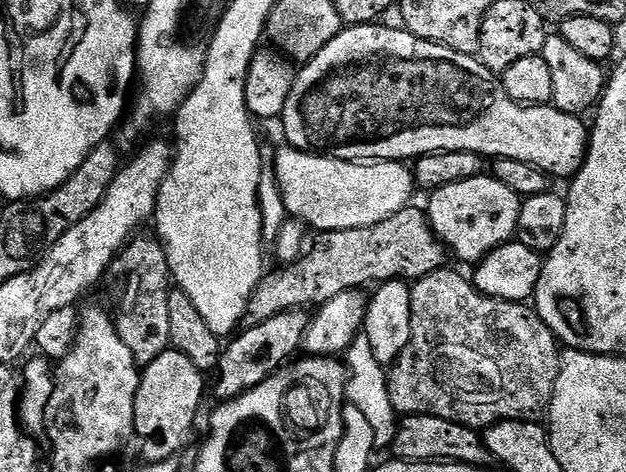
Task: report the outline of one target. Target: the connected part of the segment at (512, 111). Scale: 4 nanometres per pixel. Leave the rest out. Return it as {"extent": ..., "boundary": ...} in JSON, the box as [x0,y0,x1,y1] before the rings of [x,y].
{"extent":[280,23,590,179],"boundary":[[[371,23],[368,25],[351,25],[343,28],[342,32],[320,51],[311,61],[305,62],[297,70],[294,78],[294,86],[280,116],[282,129],[286,132],[287,146],[303,151],[314,150],[322,155],[339,157],[342,161],[400,161],[405,162],[406,157],[417,159],[427,157],[430,153],[447,153],[448,151],[472,151],[478,153],[484,159],[520,159],[520,163],[532,163],[532,167],[540,167],[540,171],[549,173],[551,178],[566,177],[572,179],[580,171],[580,167],[586,161],[586,147],[590,144],[588,125],[582,122],[583,118],[576,113],[565,113],[555,109],[553,104],[548,105],[521,105],[516,103],[506,94],[502,86],[502,78],[492,72],[484,62],[479,61],[472,53],[452,51],[443,45],[437,45],[431,41],[420,39],[412,35],[404,27],[389,29],[386,23]]]}

